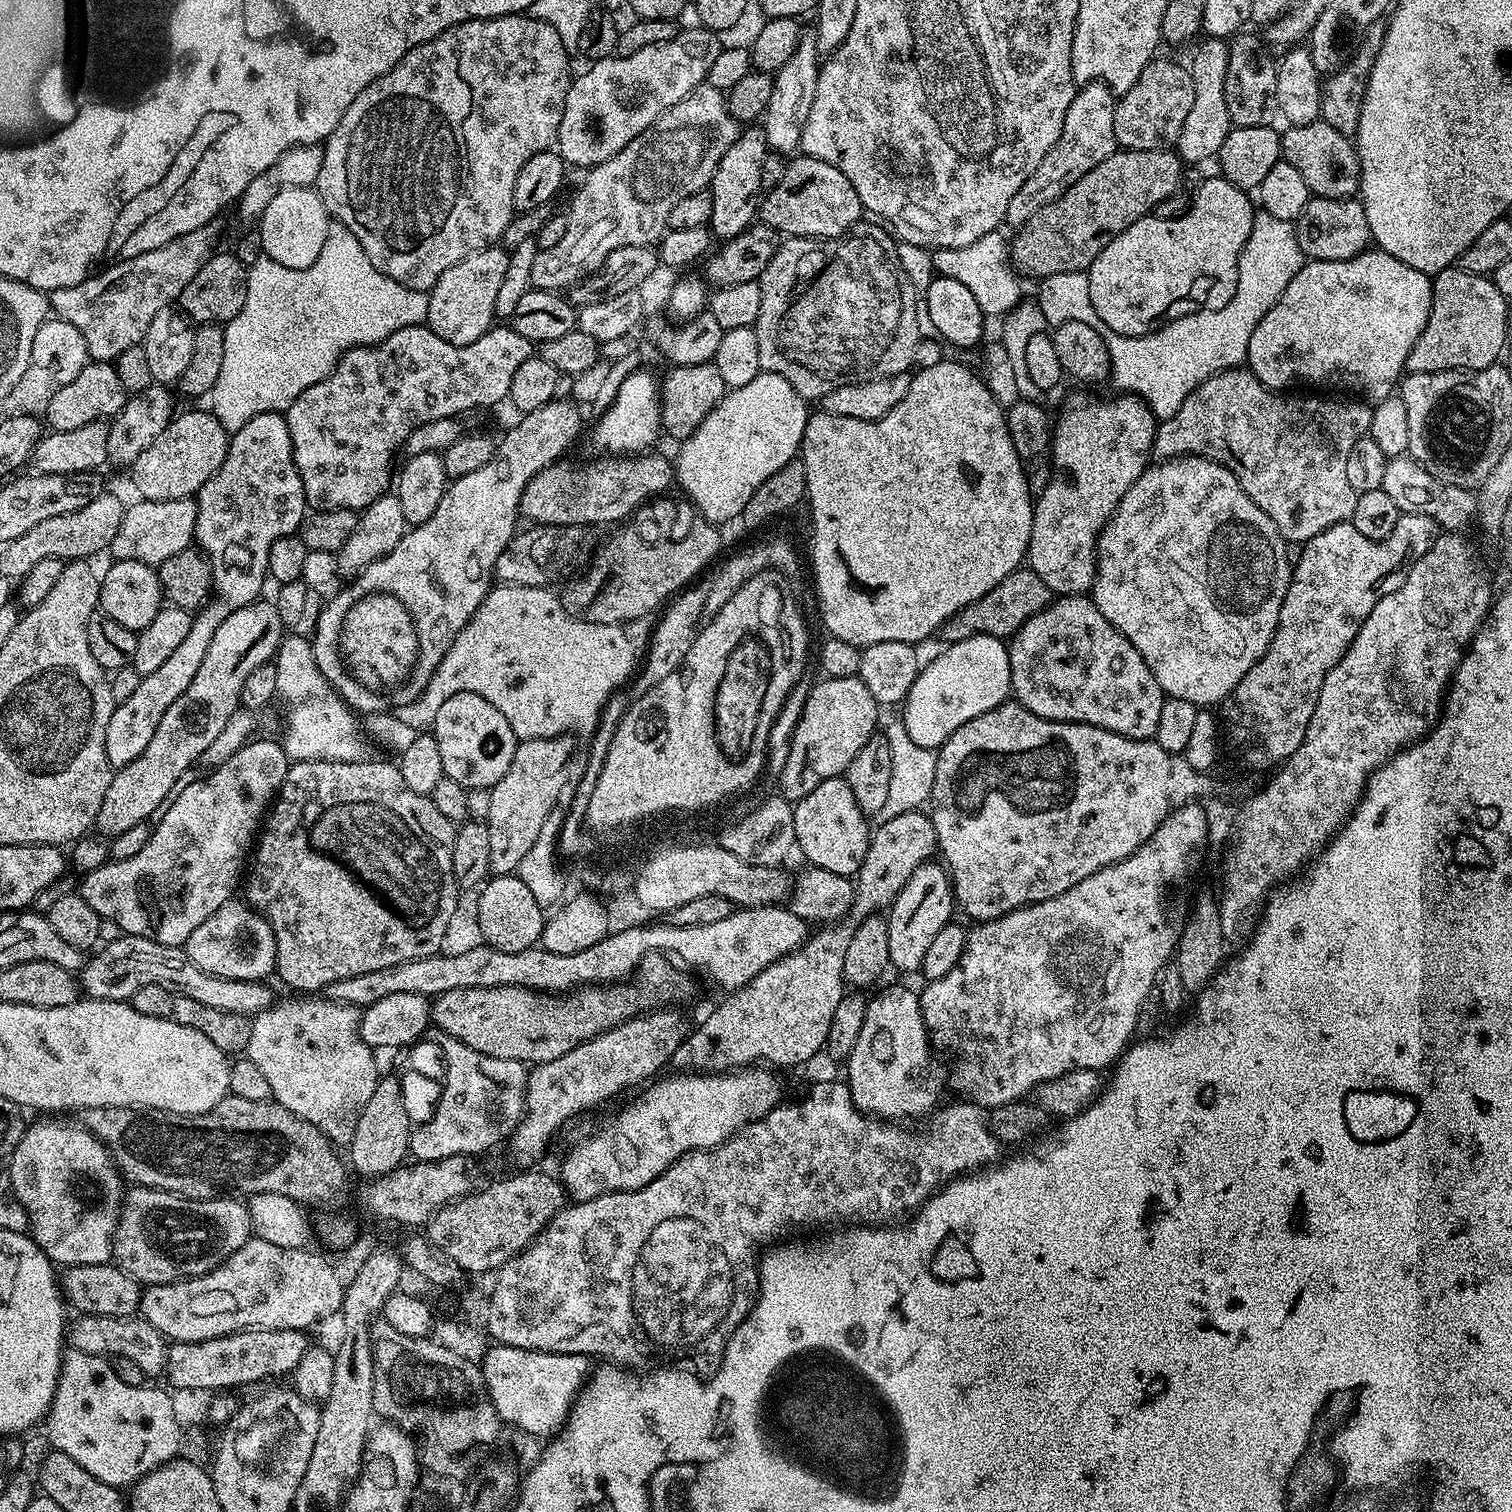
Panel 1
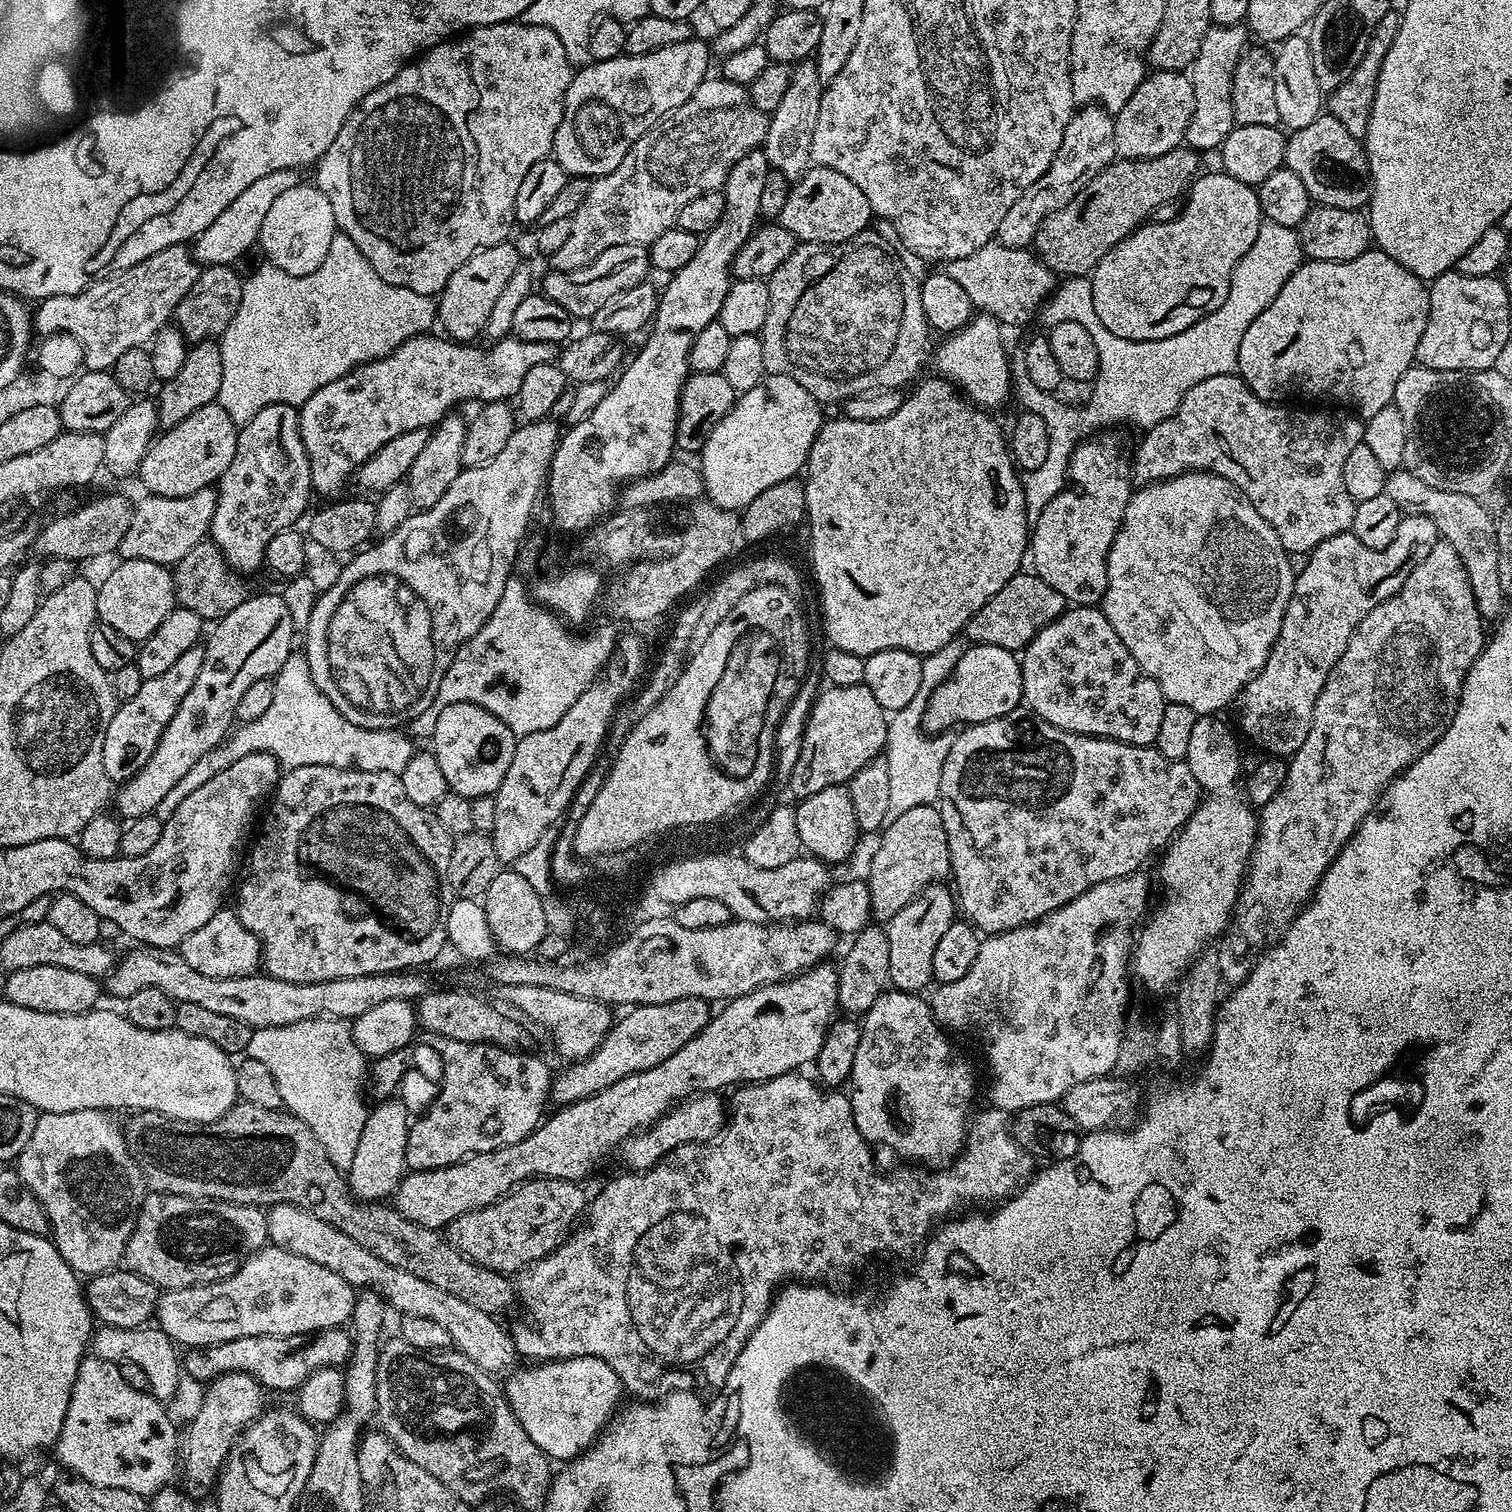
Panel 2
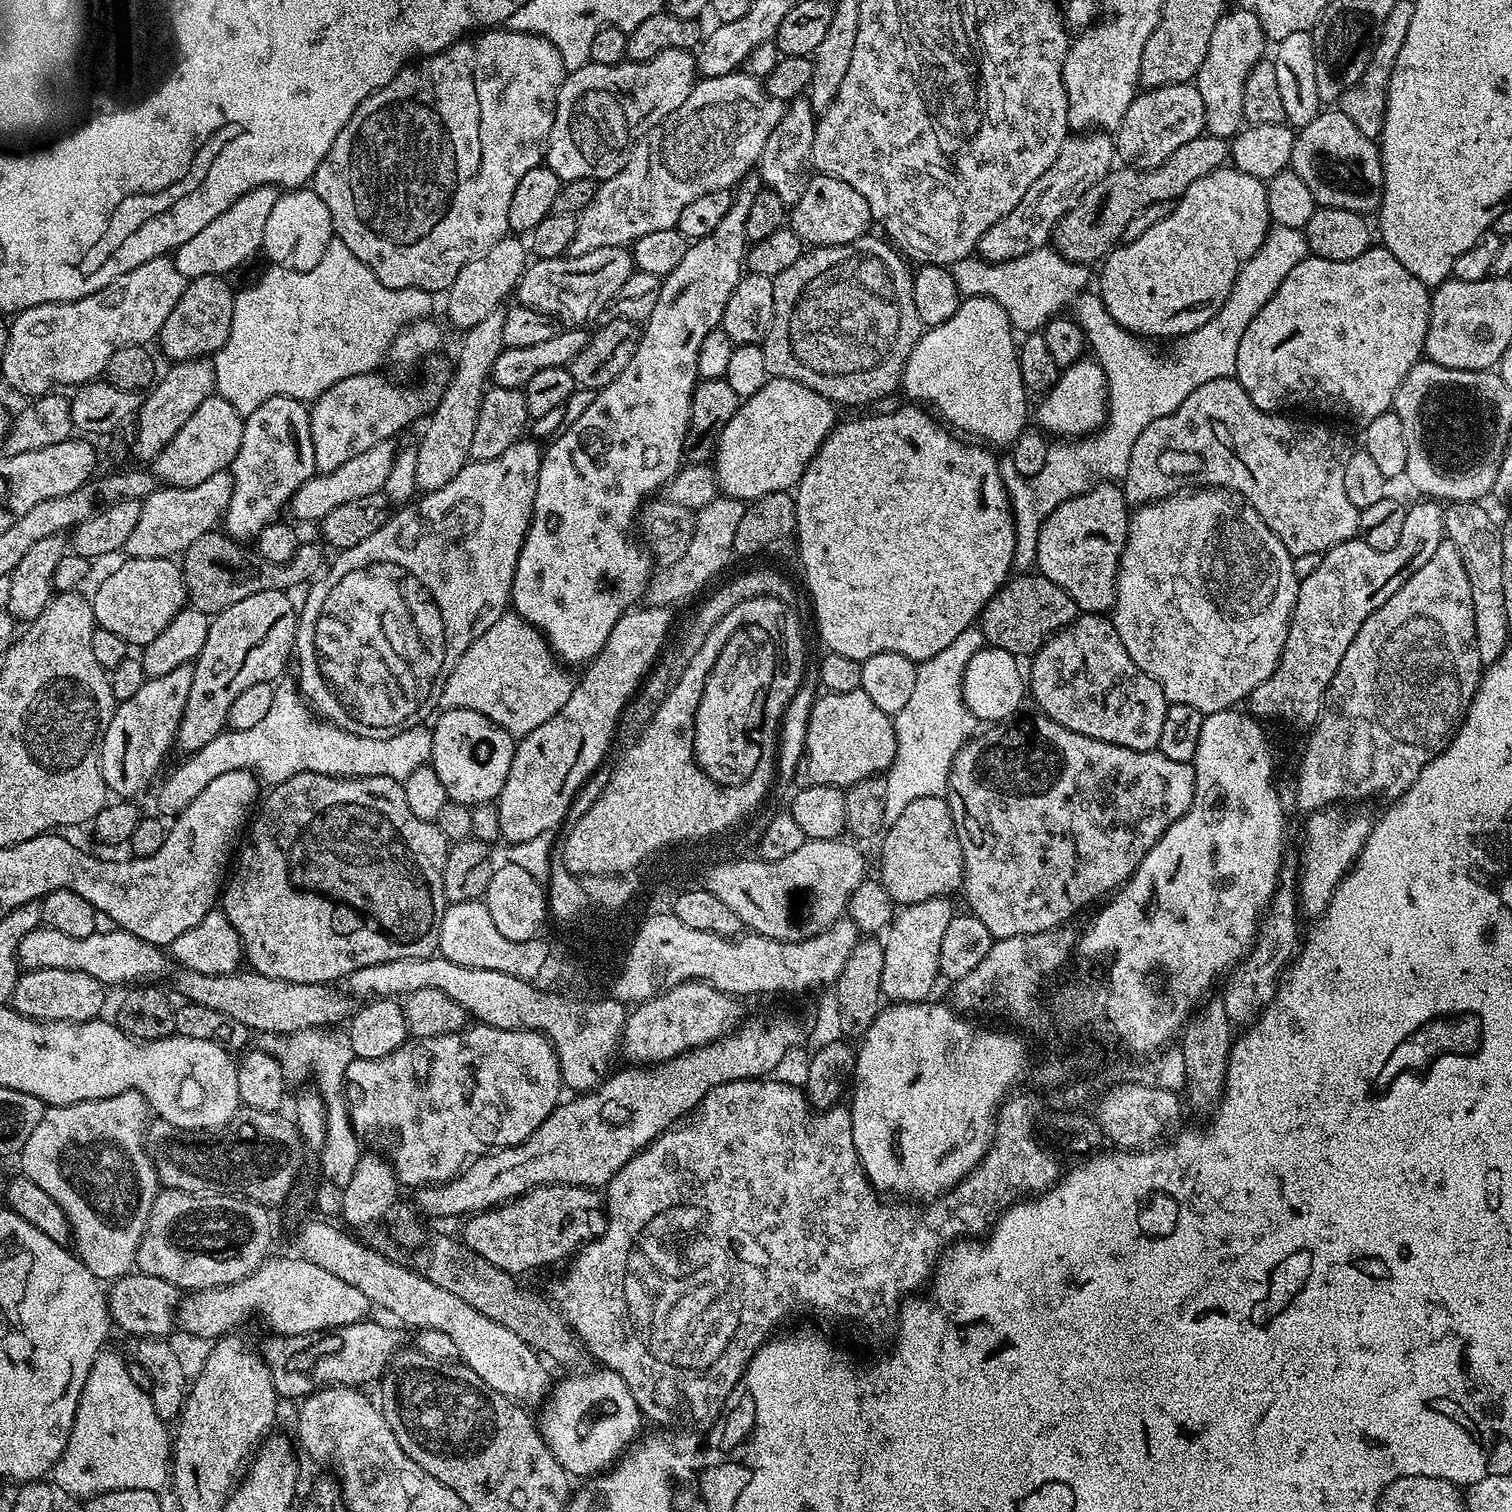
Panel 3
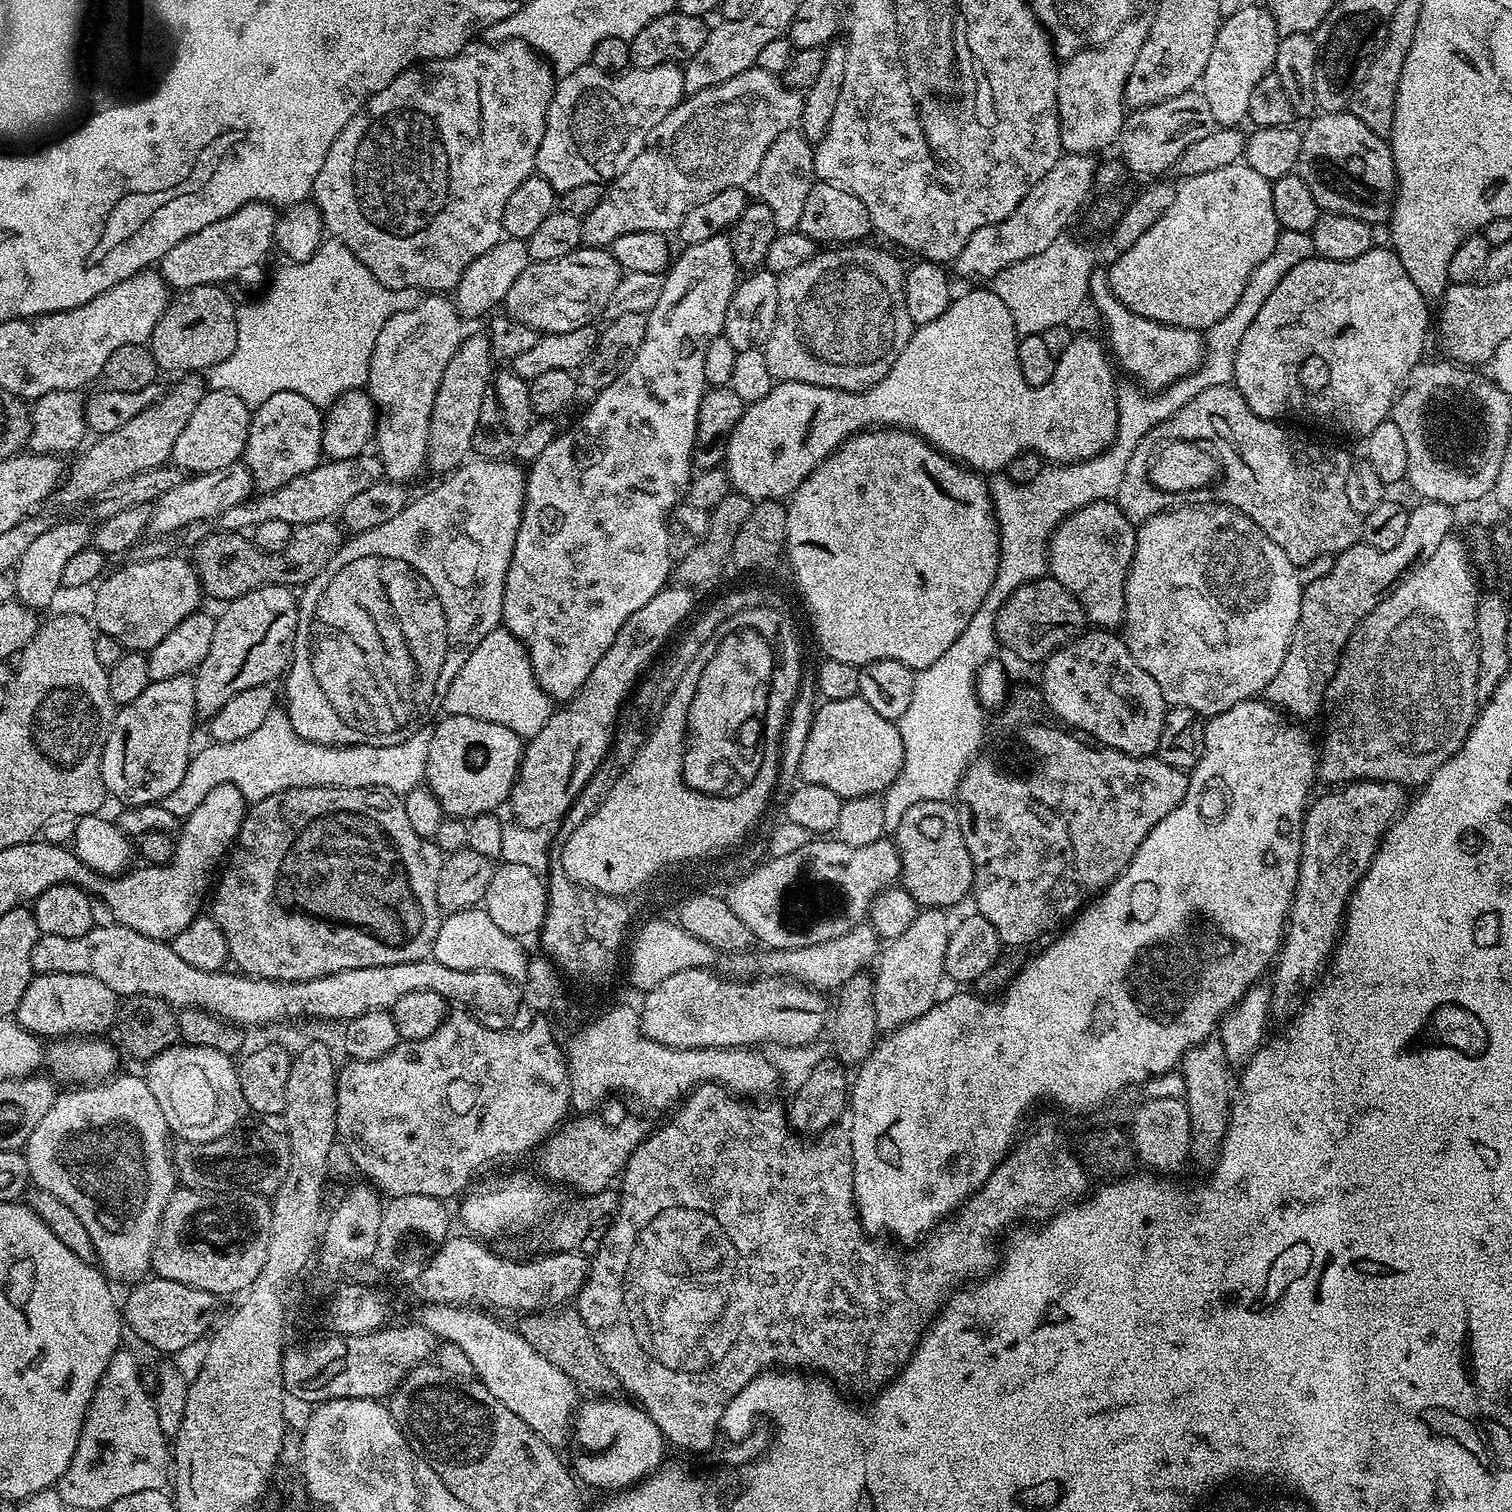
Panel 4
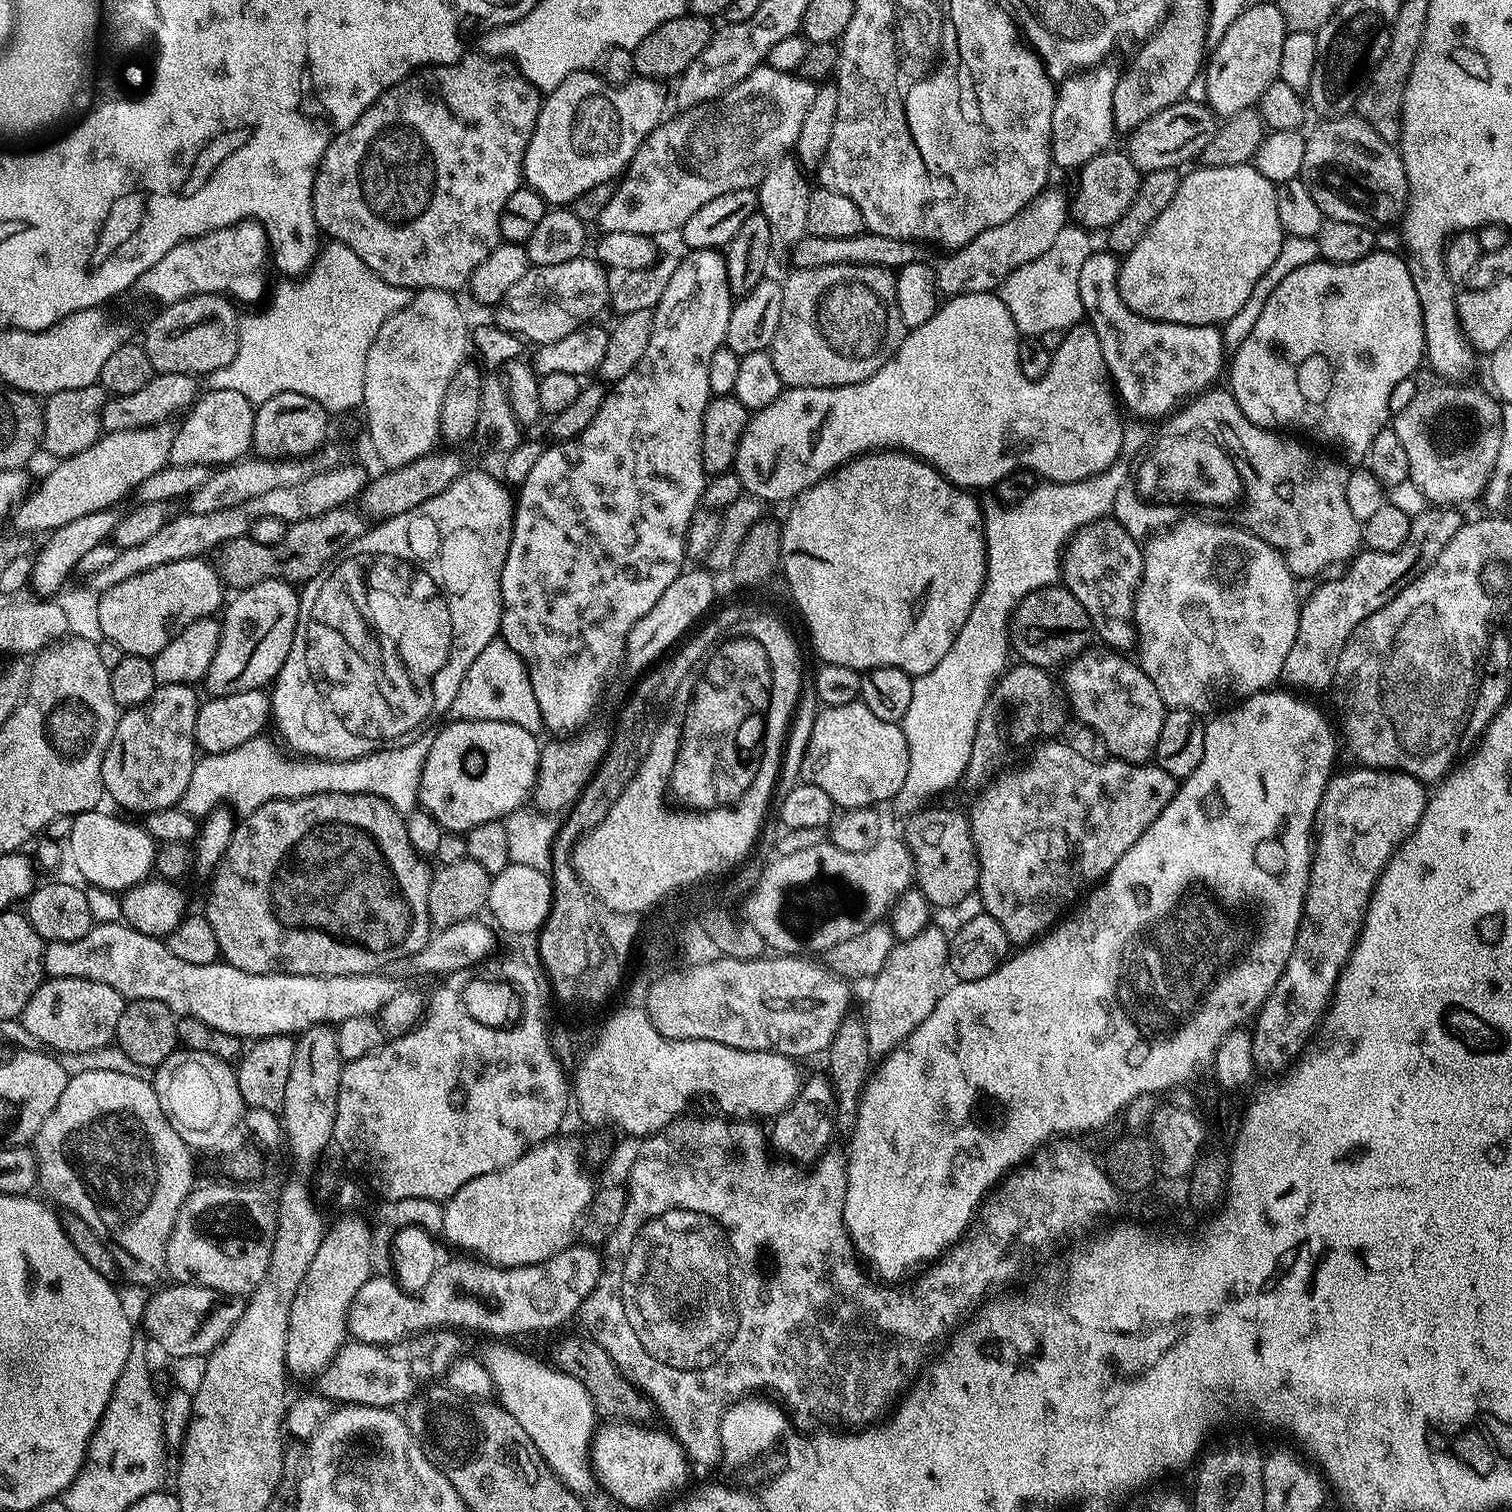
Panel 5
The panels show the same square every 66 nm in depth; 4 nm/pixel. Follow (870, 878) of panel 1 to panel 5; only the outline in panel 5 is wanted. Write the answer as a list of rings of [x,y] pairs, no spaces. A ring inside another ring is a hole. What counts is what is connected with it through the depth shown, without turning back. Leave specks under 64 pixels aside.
[[[946,808],[919,809],[906,826],[904,841],[911,849],[916,862],[916,884],[918,890],[933,904],[933,907],[948,908],[964,901],[971,893],[977,891],[980,883],[980,860],[977,858],[976,846],[973,842],[971,821],[964,813],[952,812]]]

